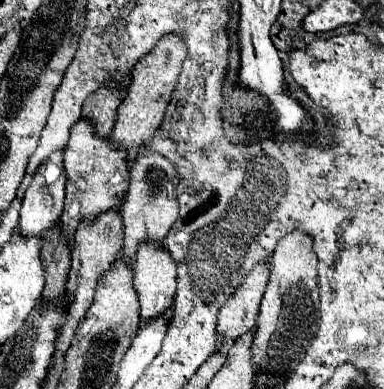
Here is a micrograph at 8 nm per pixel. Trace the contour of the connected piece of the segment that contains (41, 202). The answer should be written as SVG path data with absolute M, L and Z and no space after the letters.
M54 151L42 161L34 173L32 185L26 189L20 211L20 231L42 237L44 229L52 227L64 205L64 165L62 151Z

